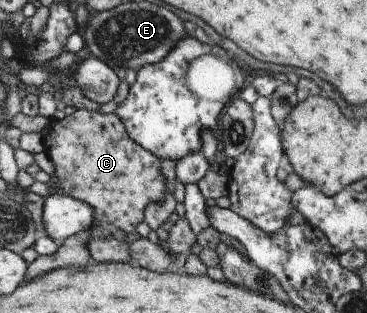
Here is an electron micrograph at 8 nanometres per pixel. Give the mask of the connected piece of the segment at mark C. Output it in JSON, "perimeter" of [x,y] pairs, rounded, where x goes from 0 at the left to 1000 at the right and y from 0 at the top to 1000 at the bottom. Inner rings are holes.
{"perimeter":[[[237,348],[183,351],[172,380],[134,390],[112,431],[123,489],[147,537],[142,559],[150,562],[161,601],[172,610],[169,620],[240,652],[253,681],[253,709],[243,735],[177,757],[158,776],[144,812],[106,815],[90,837],[74,843],[68,898],[150,863],[161,850],[232,850],[232,837],[248,831],[237,805],[243,764],[283,764],[311,751],[324,757],[327,748],[368,738],[368,722],[390,706],[395,655],[436,642],[452,620],[447,591],[452,575],[436,546],[436,511],[351,441],[341,406],[313,361],[286,364]]]}

